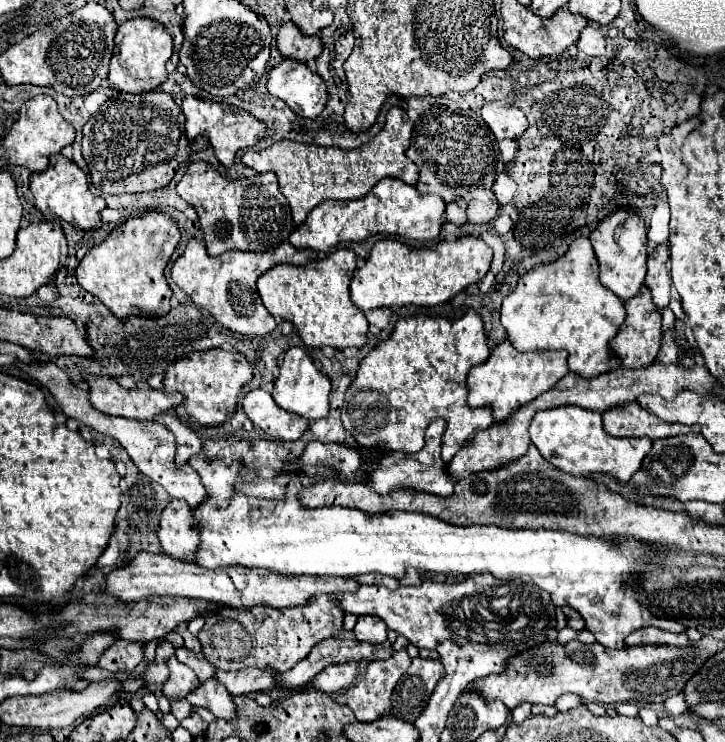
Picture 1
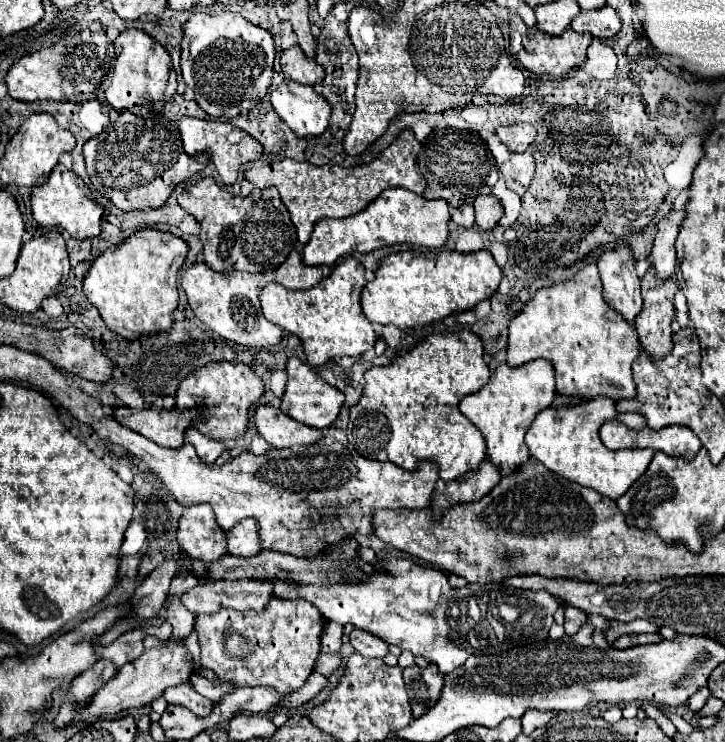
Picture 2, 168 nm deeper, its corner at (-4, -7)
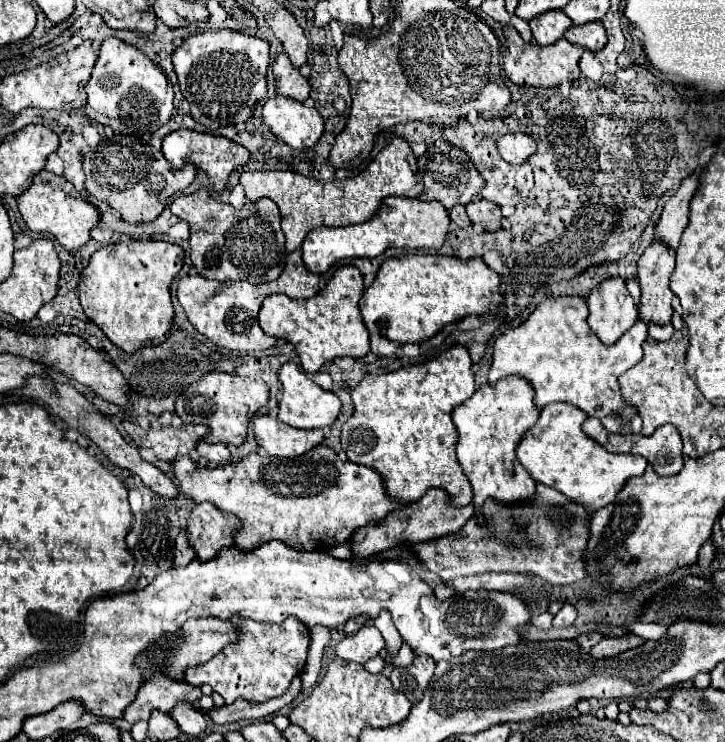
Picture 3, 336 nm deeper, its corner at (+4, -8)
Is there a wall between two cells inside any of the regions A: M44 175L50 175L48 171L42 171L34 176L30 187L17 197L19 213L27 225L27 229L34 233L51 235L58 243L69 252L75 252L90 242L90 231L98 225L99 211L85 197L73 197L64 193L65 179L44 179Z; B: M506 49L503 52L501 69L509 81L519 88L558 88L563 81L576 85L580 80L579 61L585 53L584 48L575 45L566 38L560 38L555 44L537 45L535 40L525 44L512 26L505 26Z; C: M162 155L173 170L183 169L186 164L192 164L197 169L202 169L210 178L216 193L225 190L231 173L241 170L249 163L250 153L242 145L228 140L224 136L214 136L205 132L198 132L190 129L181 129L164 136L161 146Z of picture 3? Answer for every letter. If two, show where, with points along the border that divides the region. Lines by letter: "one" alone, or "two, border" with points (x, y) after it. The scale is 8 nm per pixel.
A: one
B: one
C: one

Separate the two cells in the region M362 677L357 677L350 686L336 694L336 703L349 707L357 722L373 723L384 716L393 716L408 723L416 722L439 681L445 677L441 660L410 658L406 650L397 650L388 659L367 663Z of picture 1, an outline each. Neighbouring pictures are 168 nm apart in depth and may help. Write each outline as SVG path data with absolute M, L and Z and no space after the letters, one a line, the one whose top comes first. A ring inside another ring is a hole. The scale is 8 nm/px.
M397 650L388 659L374 660L367 663L362 677L357 677L350 686L336 694L336 703L349 707L357 722L373 723L388 715L392 707L392 694L401 677L406 674L411 665L411 658L406 650Z
M420 656L412 658L408 671L394 688L388 715L408 723L416 722L428 706L433 689L444 677L445 669L441 660L421 659Z

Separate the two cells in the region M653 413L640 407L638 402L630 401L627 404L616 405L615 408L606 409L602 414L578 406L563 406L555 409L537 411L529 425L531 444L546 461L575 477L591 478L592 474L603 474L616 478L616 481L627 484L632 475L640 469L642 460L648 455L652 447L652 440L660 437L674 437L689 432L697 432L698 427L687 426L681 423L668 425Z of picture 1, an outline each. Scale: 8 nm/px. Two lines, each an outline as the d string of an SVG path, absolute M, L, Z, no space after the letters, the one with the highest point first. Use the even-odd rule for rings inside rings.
M634 401L606 409L601 414L601 421L604 431L618 438L648 437L650 440L656 440L661 439L660 437L674 437L698 431L698 427L681 423L668 425L667 421L653 416L653 413Z
M563 406L537 411L529 425L531 444L546 461L575 477L591 478L592 474L603 474L627 484L640 469L642 460L652 447L648 437L612 437L604 431L601 413L578 406Z

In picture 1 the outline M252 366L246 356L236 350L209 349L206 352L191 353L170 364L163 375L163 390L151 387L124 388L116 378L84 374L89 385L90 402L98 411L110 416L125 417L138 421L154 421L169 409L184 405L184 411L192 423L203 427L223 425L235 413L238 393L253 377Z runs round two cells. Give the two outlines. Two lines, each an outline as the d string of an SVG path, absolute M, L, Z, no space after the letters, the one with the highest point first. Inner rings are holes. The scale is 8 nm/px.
M209 349L206 352L191 353L170 364L163 375L164 393L181 393L184 396L184 411L191 417L192 423L203 427L216 427L223 425L235 413L238 393L253 377L252 366L246 356L236 350Z
M84 374L85 381L89 385L90 402L98 411L110 416L125 417L138 421L154 421L156 417L165 413L169 409L176 409L178 405L184 402L184 396L181 393L164 393L164 390L157 391L151 387L135 388L128 390L124 388L116 378L108 376L91 376Z

